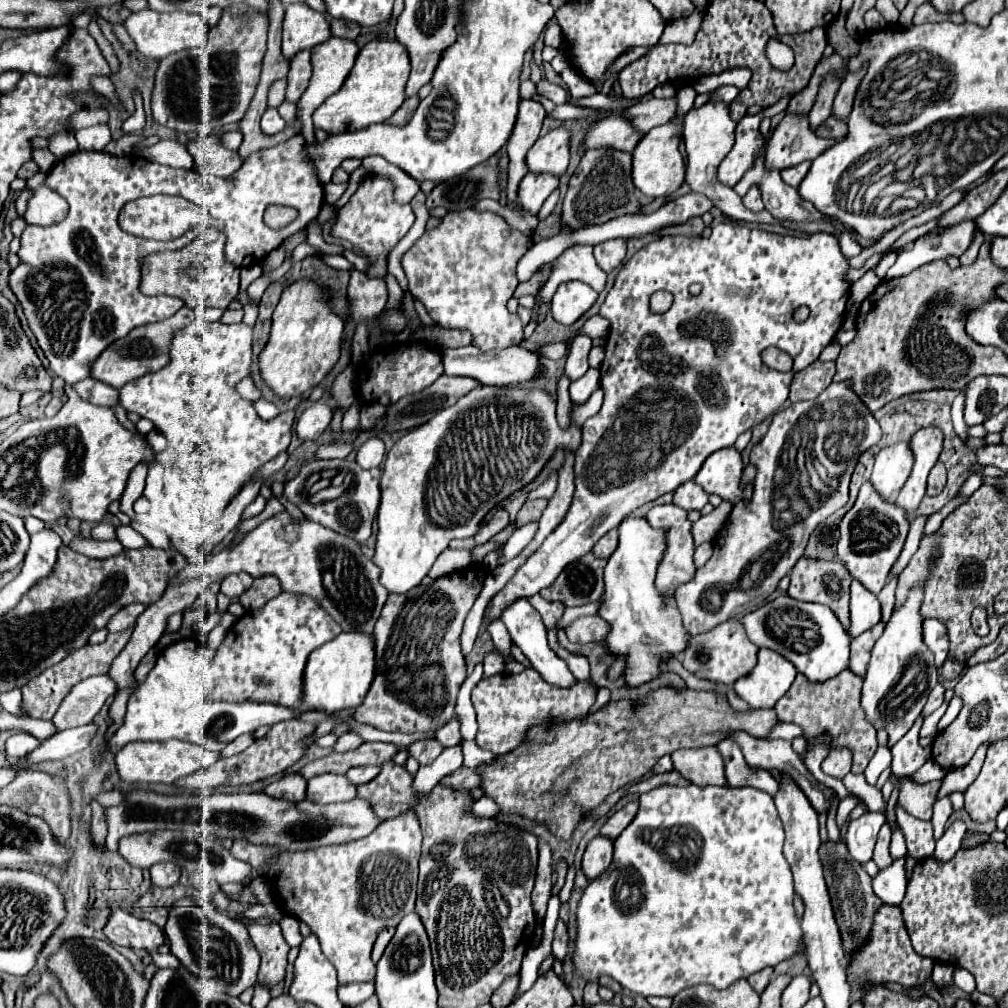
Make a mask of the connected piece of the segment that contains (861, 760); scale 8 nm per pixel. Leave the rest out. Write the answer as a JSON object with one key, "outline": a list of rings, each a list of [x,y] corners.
{"outline":[[[849,669],[841,675],[829,679],[827,683],[809,683],[799,673],[791,689],[775,703],[777,717],[787,723],[797,723],[805,731],[805,739],[813,739],[821,733],[831,735],[831,749],[847,747],[853,751],[853,773],[863,773],[869,759],[877,749],[877,737],[871,723],[865,723],[865,713],[859,705],[861,701],[861,677]]]}

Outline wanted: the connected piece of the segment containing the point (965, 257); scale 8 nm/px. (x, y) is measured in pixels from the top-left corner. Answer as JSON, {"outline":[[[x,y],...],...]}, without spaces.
{"outline":[[[977,231],[977,233],[975,233],[975,239],[973,239],[973,243],[971,243],[971,247],[961,255],[961,265],[971,265],[971,263],[975,263],[977,253],[979,253],[979,247],[981,247],[983,241],[985,241],[983,233]]]}

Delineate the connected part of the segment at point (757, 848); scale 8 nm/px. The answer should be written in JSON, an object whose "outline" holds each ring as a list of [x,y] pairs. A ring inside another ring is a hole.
{"outline":[[[663,785],[657,787],[649,793],[643,793],[639,797],[639,813],[637,819],[633,819],[633,823],[615,839],[615,857],[613,863],[609,867],[609,871],[605,871],[601,877],[597,877],[595,881],[591,881],[587,885],[587,889],[583,891],[581,903],[577,907],[577,923],[579,923],[579,935],[577,935],[577,943],[575,943],[575,973],[583,975],[587,981],[597,981],[599,975],[611,975],[615,981],[621,983],[623,989],[629,989],[631,993],[649,997],[649,995],[677,995],[679,991],[699,985],[699,983],[707,983],[713,985],[717,989],[725,989],[731,983],[739,981],[739,979],[747,979],[749,975],[765,969],[765,967],[775,967],[781,961],[789,961],[793,955],[797,953],[805,953],[805,939],[803,939],[803,931],[801,931],[801,921],[795,915],[793,909],[793,877],[789,871],[789,863],[783,857],[783,827],[781,827],[781,819],[777,815],[777,809],[773,807],[773,799],[771,795],[767,795],[765,791],[759,789],[751,789],[751,787],[743,787],[743,789],[735,789],[735,787],[671,787],[671,785]],[[689,829],[693,829],[699,837],[701,837],[701,849],[697,855],[697,861],[685,863],[685,867],[679,867],[677,861],[673,861],[671,857],[671,843],[689,843]],[[625,871],[635,871],[639,875],[639,887],[641,893],[645,897],[643,905],[637,911],[629,911],[623,913],[621,907],[617,905],[615,899],[615,887],[619,877]]]}

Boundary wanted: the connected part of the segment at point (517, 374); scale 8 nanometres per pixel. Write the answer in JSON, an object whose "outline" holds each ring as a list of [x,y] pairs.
{"outline":[[[467,345],[459,349],[443,349],[441,363],[443,363],[443,375],[471,377],[483,385],[497,385],[497,387],[517,387],[529,381],[539,369],[537,357],[519,345],[507,349],[493,349],[493,351],[481,351],[475,345]]]}

